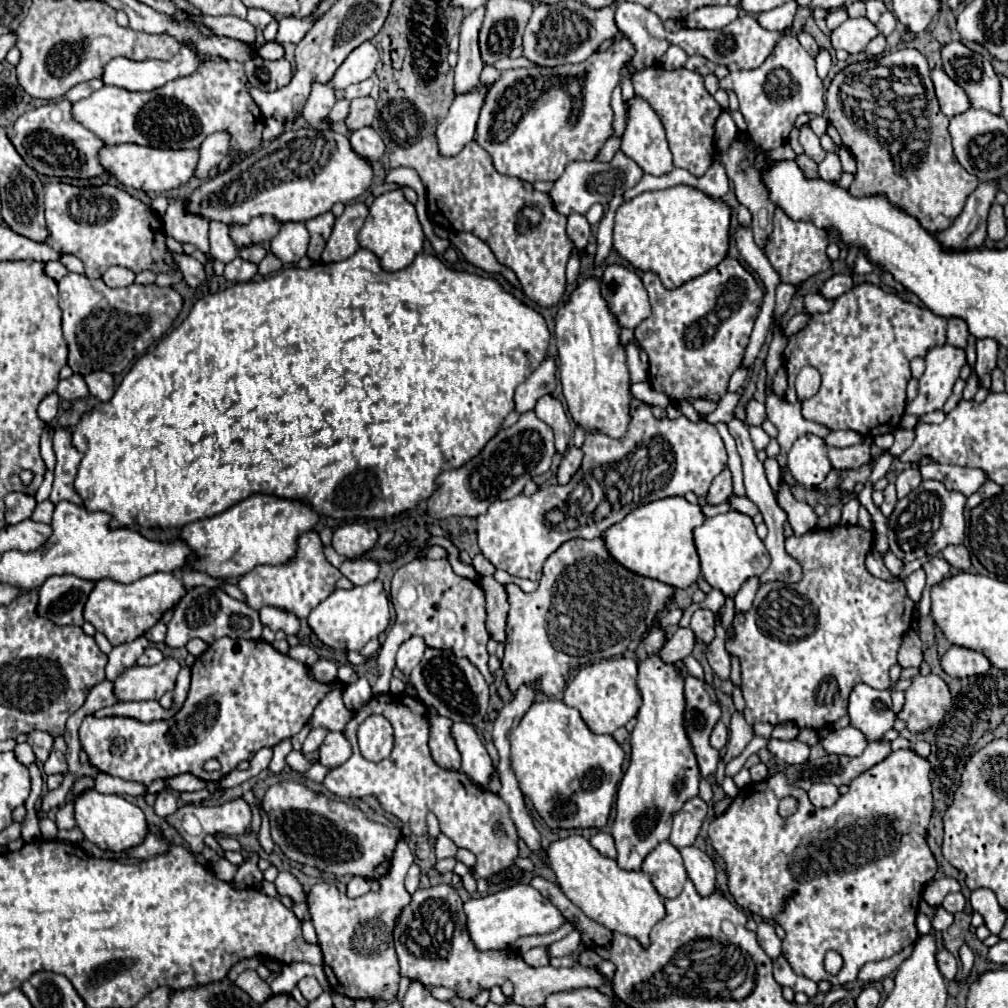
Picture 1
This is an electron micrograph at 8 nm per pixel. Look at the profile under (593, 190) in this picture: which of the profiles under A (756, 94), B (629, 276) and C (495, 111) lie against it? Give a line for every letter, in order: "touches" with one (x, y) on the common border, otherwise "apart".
A: apart
B: apart
C: touches (574, 160)

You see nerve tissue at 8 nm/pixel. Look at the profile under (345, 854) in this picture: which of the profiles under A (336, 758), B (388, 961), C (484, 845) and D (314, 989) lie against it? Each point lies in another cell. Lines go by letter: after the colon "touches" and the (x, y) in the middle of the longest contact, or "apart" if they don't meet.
A: apart
B: touches (390, 860)
C: touches (343, 799)
D: apart

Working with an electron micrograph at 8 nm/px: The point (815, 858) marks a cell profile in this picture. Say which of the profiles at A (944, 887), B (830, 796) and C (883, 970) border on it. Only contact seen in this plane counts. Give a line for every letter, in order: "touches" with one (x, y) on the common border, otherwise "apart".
A: touches (926, 886)
B: touches (820, 807)
C: touches (882, 959)

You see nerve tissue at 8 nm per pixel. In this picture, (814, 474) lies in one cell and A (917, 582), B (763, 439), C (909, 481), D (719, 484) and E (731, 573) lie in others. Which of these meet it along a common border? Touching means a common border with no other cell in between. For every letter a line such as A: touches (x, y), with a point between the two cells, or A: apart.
A: apart
B: apart
C: apart
D: apart
E: apart

